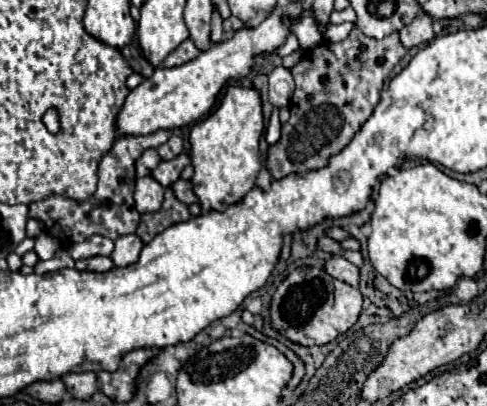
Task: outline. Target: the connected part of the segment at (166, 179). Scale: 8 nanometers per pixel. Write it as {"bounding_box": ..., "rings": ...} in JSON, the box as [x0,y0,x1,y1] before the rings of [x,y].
{"bounding_box":[151,155,189,187],"rings":[[[179,155],[179,157],[175,157],[175,159],[171,159],[171,161],[161,161],[155,169],[153,169],[153,173],[151,173],[151,177],[155,179],[155,181],[159,181],[163,187],[171,187],[179,177],[181,177],[181,171],[183,171],[183,167],[189,163],[189,157],[187,155]]]}

